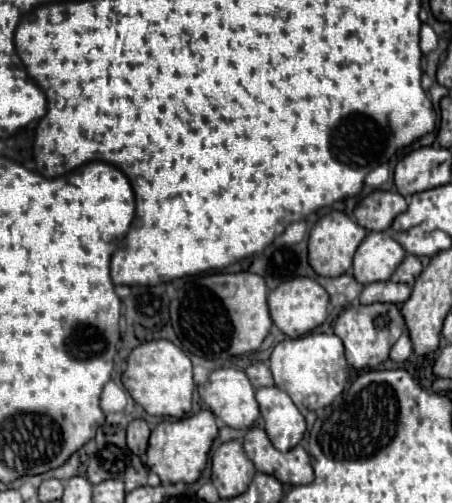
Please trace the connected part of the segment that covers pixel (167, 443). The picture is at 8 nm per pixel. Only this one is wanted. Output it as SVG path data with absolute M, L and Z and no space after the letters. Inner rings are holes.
M200 410L198 414L182 418L178 422L160 422L150 436L150 446L146 452L148 468L156 472L162 482L192 484L200 478L202 470L206 468L208 452L216 436L218 436L216 416L210 410Z

